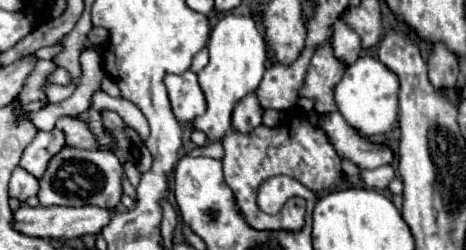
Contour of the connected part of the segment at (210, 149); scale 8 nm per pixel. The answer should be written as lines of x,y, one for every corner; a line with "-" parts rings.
214,142
204,147
196,147
190,153
190,156
208,156
215,159
222,159
224,156
224,150
221,142

